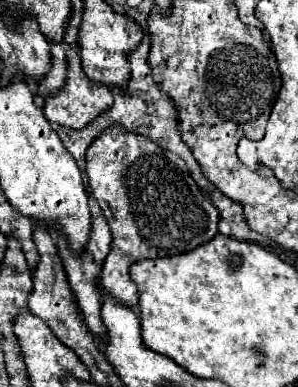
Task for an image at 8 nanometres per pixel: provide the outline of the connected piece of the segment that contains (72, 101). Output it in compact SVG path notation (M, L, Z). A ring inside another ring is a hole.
M69 47L69 73L67 73L67 85L63 91L59 91L53 97L45 99L45 117L51 123L63 125L67 129L85 129L89 123L93 123L99 115L103 115L111 105L113 105L113 95L107 87L93 83L81 69L81 57L79 57L79 47Z

